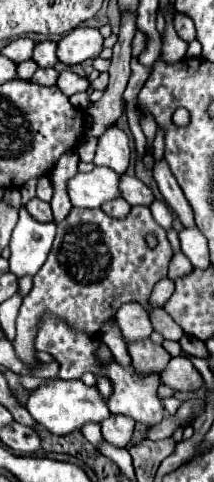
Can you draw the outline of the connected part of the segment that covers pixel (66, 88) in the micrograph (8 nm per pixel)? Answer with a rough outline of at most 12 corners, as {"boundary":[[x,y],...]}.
{"boundary":[[62,71],[56,85],[68,97],[90,87],[88,79]]}

